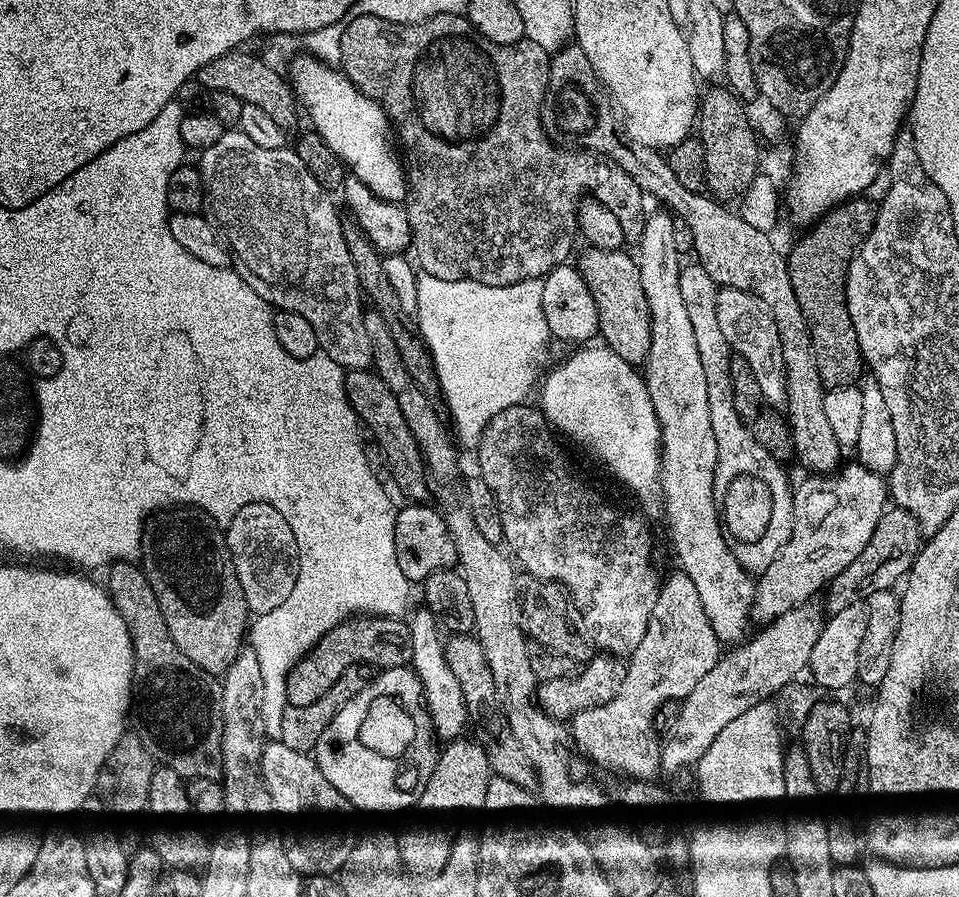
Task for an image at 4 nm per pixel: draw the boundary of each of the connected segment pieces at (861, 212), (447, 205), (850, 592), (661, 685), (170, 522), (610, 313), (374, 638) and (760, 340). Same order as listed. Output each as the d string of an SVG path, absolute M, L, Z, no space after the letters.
M853 198L837 204L831 212L809 227L812 229L793 246L792 253L789 251L786 256L790 286L794 286L794 298L798 298L798 306L802 306L806 326L810 330L818 374L825 389L859 385L866 372L864 355L858 346L858 334L854 334L854 322L850 322L850 310L846 306L846 278L848 263L854 258L864 239L874 230L877 211L877 205L868 198Z
M438 14L425 20L419 20L417 24L390 24L386 20L376 20L373 16L352 16L339 29L338 35L340 37L339 67L354 87L360 92L365 92L371 100L377 101L380 107L387 112L395 135L398 137L408 182L406 207L408 225L412 228L411 247L414 252L416 248L414 260L423 275L443 280L473 280L490 286L506 286L516 284L520 280L540 280L547 276L552 269L569 259L572 243L578 240L576 206L587 193L584 192L587 188L592 188L591 195L595 199L601 200L616 215L618 222L622 222L625 241L639 241L646 219L646 211L644 212L646 196L640 191L634 178L630 178L630 174L626 174L622 166L618 166L607 156L587 150L565 150L549 140L544 132L542 109L544 97L548 94L548 75L552 69L552 61L550 53L542 50L542 46L538 46L538 42L530 42L526 38L513 44L490 42L490 38L483 36L464 14L454 16Z
M889 507L882 514L874 534L870 534L866 550L862 550L862 554L858 554L858 558L854 558L854 562L850 562L850 566L846 566L846 570L842 570L842 574L832 580L826 592L827 611L834 613L846 610L846 606L867 601L868 596L878 594L878 590L895 589L912 569L912 563L915 562L921 547L922 533L914 514L910 514L905 508Z
M676 570L669 580L665 579L658 594L658 602L654 602L654 610L650 614L650 622L646 626L646 635L642 637L642 642L638 642L638 646L632 652L632 655L627 657L626 663L626 678L622 682L622 690L618 690L618 694L614 698L610 698L610 702L606 702L602 706L594 706L590 710L582 710L577 716L572 717L570 721L570 736L576 744L589 756L592 760L597 760L600 764L605 764L608 768L613 768L616 772L628 772L632 778L652 778L655 777L655 772L660 768L660 745L656 728L652 725L654 722L654 714L658 710L658 706L667 700L681 701L684 697L690 694L690 690L694 690L694 686L698 686L698 682L710 670L714 670L714 666L719 662L722 655L722 642L714 634L714 626L710 626L710 618L706 616L706 610L702 608L702 598L698 596L698 589L694 586L694 582L690 580L687 573L683 570Z
M173 506L161 510L144 525L144 539L140 542L138 563L143 568L158 606L162 606L162 618L166 618L166 630L174 638L174 646L202 670L222 674L234 662L234 658L246 644L250 627L250 613L246 606L246 594L238 582L238 574L232 565L230 550L224 541L225 529L195 506Z
M593 246L585 247L578 267L586 286L590 286L590 294L594 294L594 302L600 315L599 335L604 336L603 343L618 358L626 358L626 362L637 366L643 365L650 350L650 306L646 302L646 290L642 290L642 274L638 274L635 255L627 251L602 250Z
M355 615L334 626L304 657L297 661L289 671L286 682L286 694L289 704L294 706L310 706L310 702L318 702L334 682L349 666L355 664L371 664L373 669L403 668L412 662L412 635L403 619L387 615Z
M720 288L716 297L718 298L718 326L722 329L726 342L735 355L746 358L750 370L754 370L754 378L758 381L762 394L766 394L766 398L775 408L783 409L788 402L786 362L782 360L782 342L778 338L778 326L774 326L774 314L770 314L770 310L766 310L766 306L746 290Z

